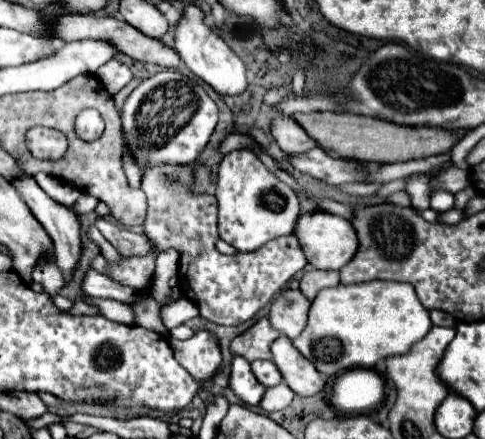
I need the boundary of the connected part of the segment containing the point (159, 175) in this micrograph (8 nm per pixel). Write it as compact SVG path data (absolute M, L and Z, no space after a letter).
M164 163L164 165L154 165L148 167L142 175L141 190L147 197L146 221L144 221L144 235L150 241L150 251L142 257L122 257L120 263L108 263L106 265L106 275L114 279L120 285L132 287L138 293L148 291L152 287L154 279L154 267L156 267L156 257L160 251L166 249L176 249L180 255L180 285L186 287L183 294L188 299L194 299L200 307L200 315L218 323L218 325L242 325L248 319L252 319L266 303L272 301L272 297L300 271L306 267L306 257L302 253L302 247L294 235L286 235L286 247L260 247L250 253L238 253L234 257L222 255L216 249L218 241L218 201L214 195L202 193L196 195L192 193L194 187L194 175L192 175L192 163L182 165L182 163Z

